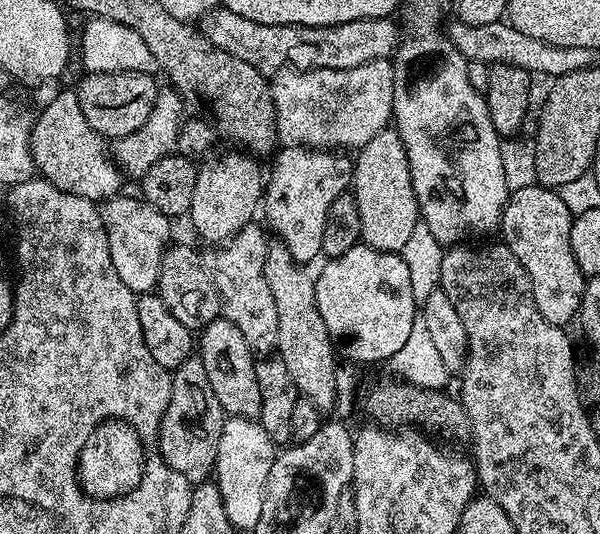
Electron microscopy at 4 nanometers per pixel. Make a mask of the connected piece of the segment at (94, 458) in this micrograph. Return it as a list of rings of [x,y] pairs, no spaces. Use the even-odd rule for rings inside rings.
[[[120,419],[98,424],[78,453],[76,478],[79,487],[92,499],[114,499],[138,486],[146,471],[148,451],[133,427]]]

